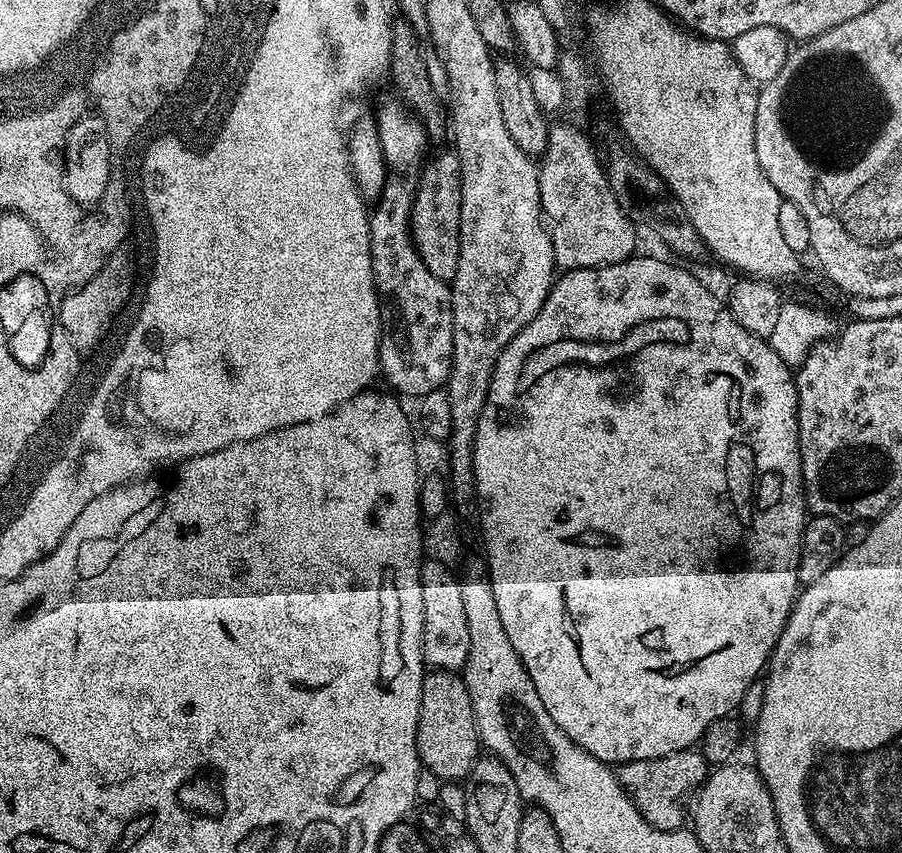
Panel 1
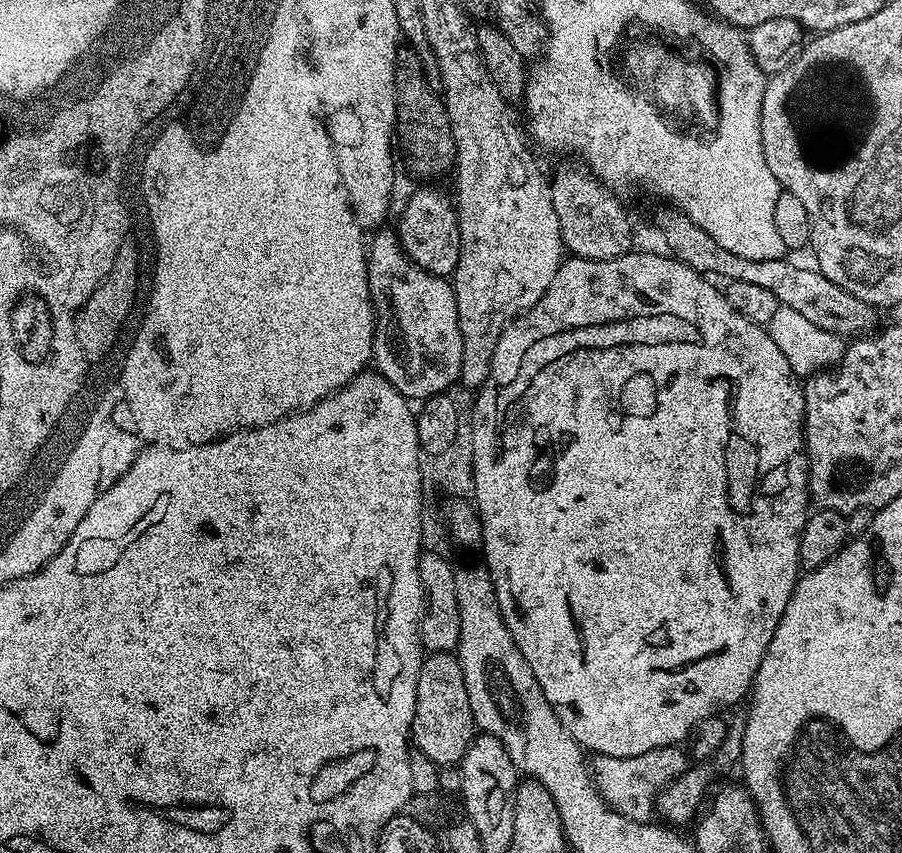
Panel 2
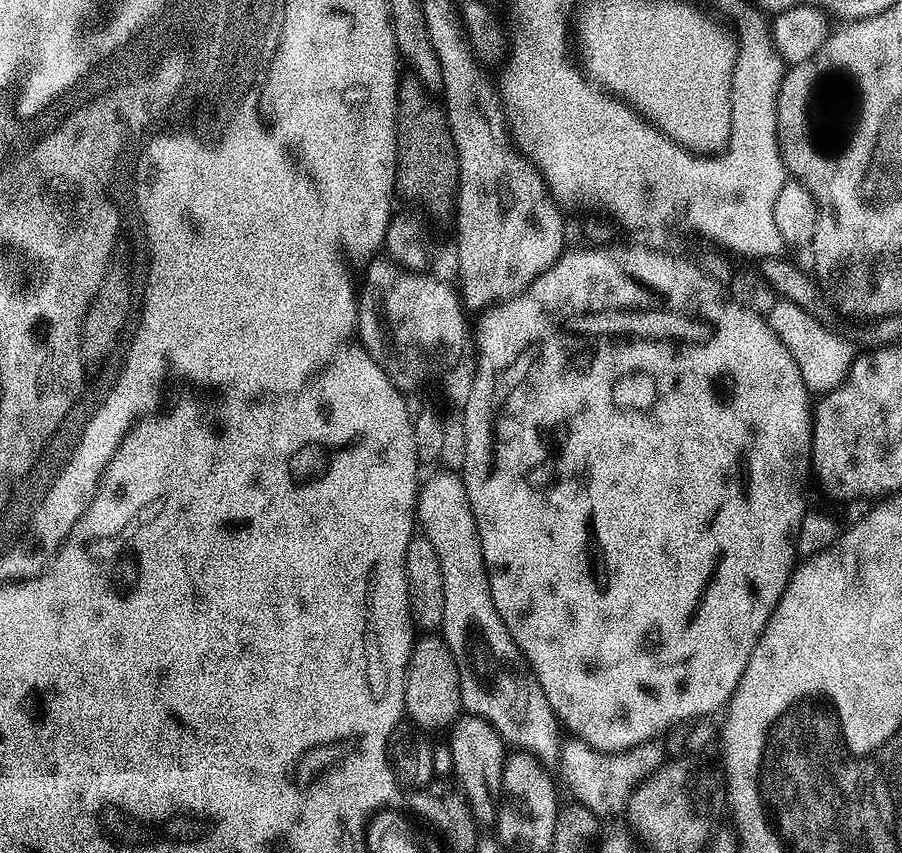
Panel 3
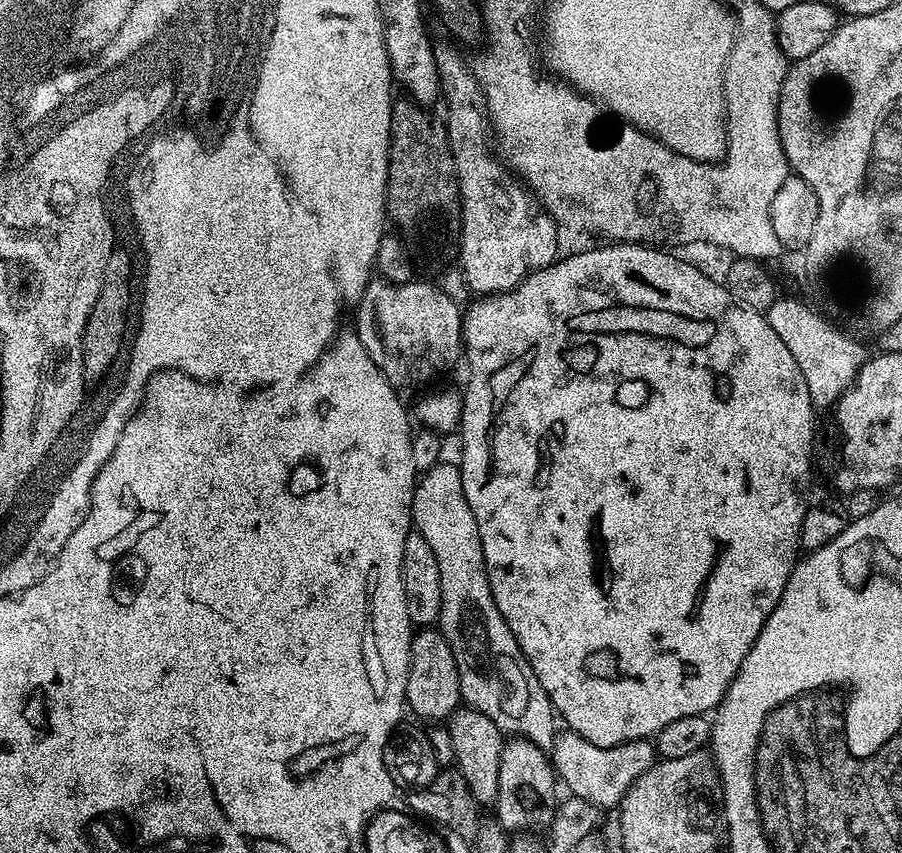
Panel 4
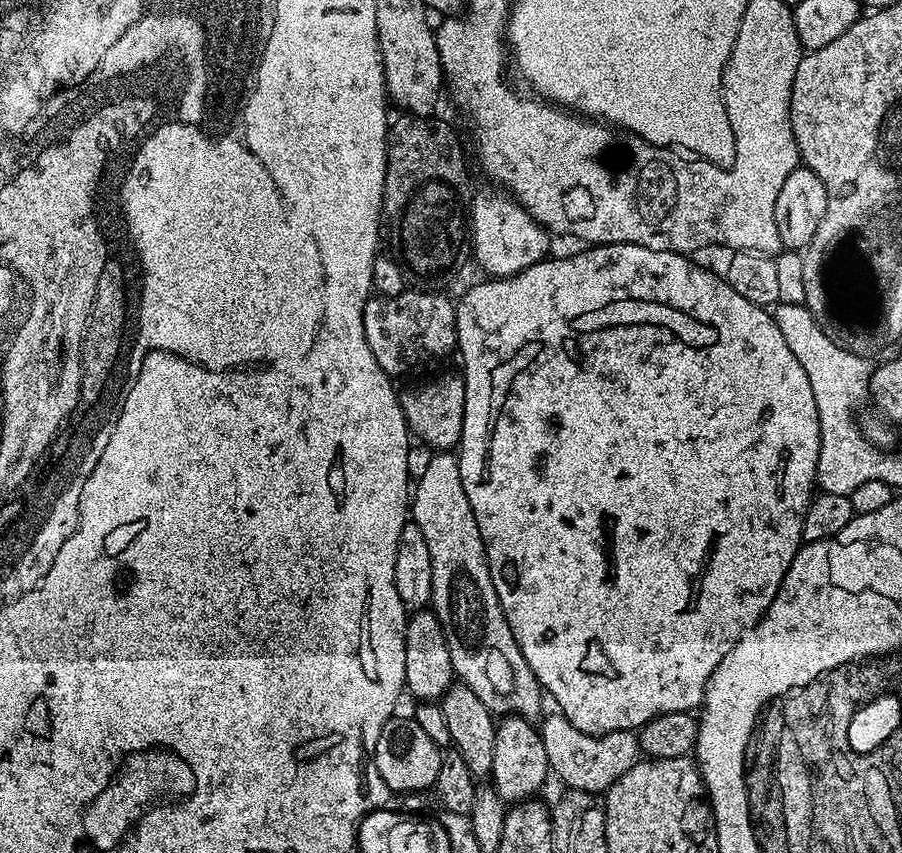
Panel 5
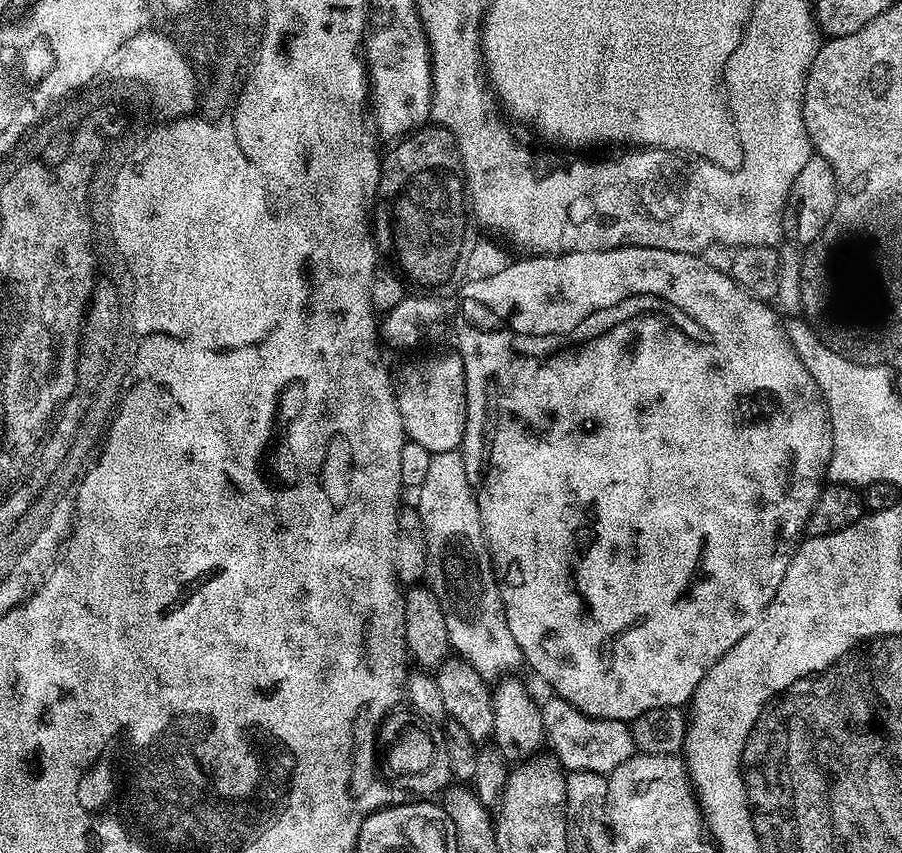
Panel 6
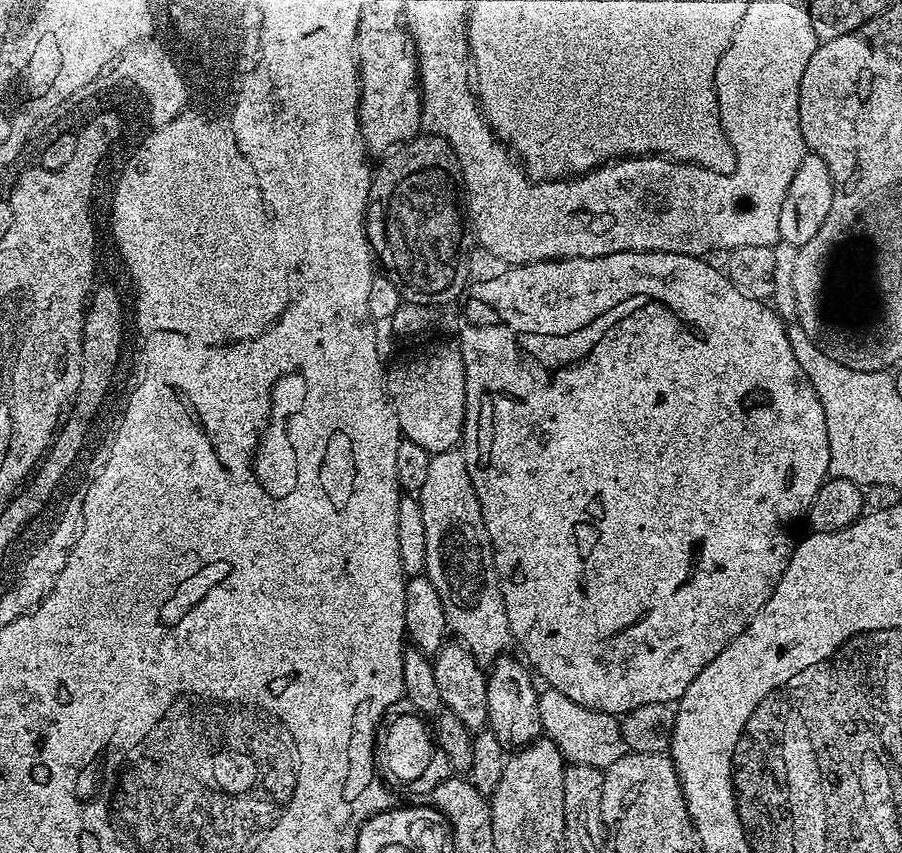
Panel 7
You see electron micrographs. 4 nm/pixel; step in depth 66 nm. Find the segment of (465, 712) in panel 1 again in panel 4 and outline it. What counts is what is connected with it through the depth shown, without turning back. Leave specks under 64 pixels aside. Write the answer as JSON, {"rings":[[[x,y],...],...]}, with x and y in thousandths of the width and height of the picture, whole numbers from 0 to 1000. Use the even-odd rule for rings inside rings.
{"rings":[[[475,734],[456,747],[452,756],[452,798],[448,815],[451,829],[475,846],[492,846],[511,829],[510,791],[503,767],[491,741]]]}

